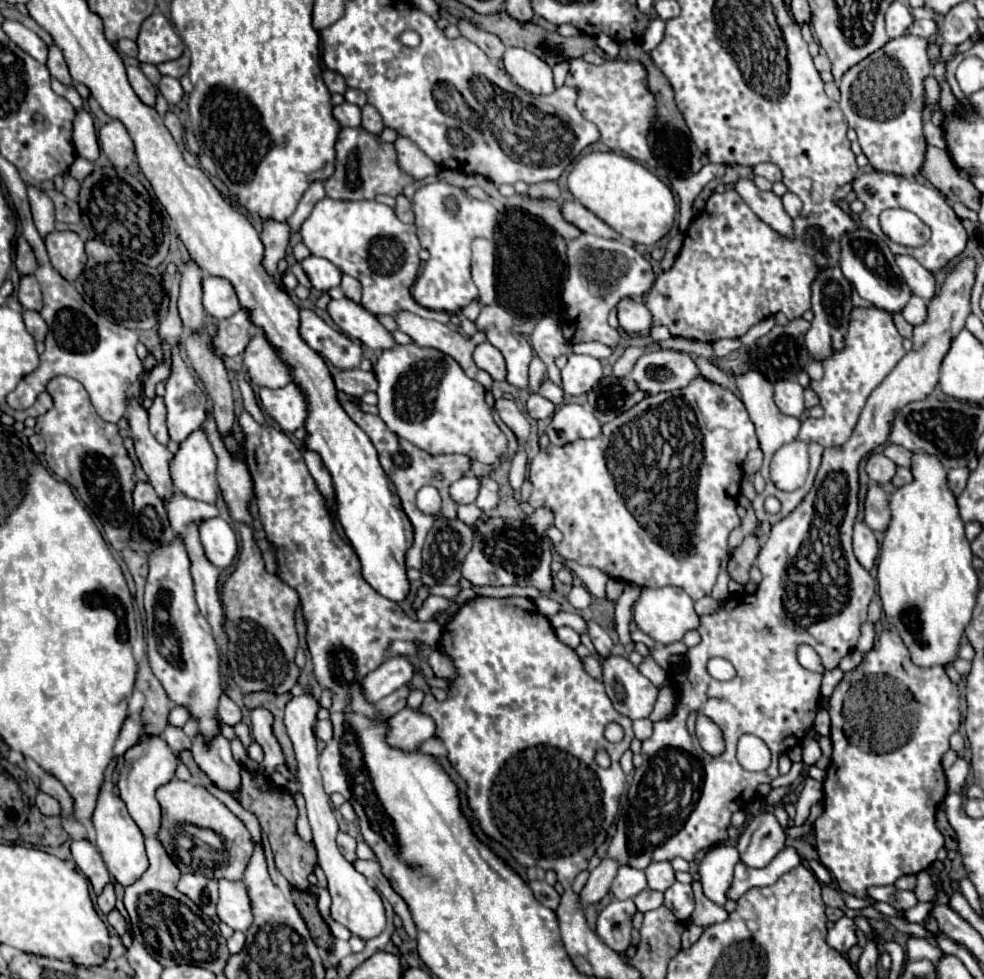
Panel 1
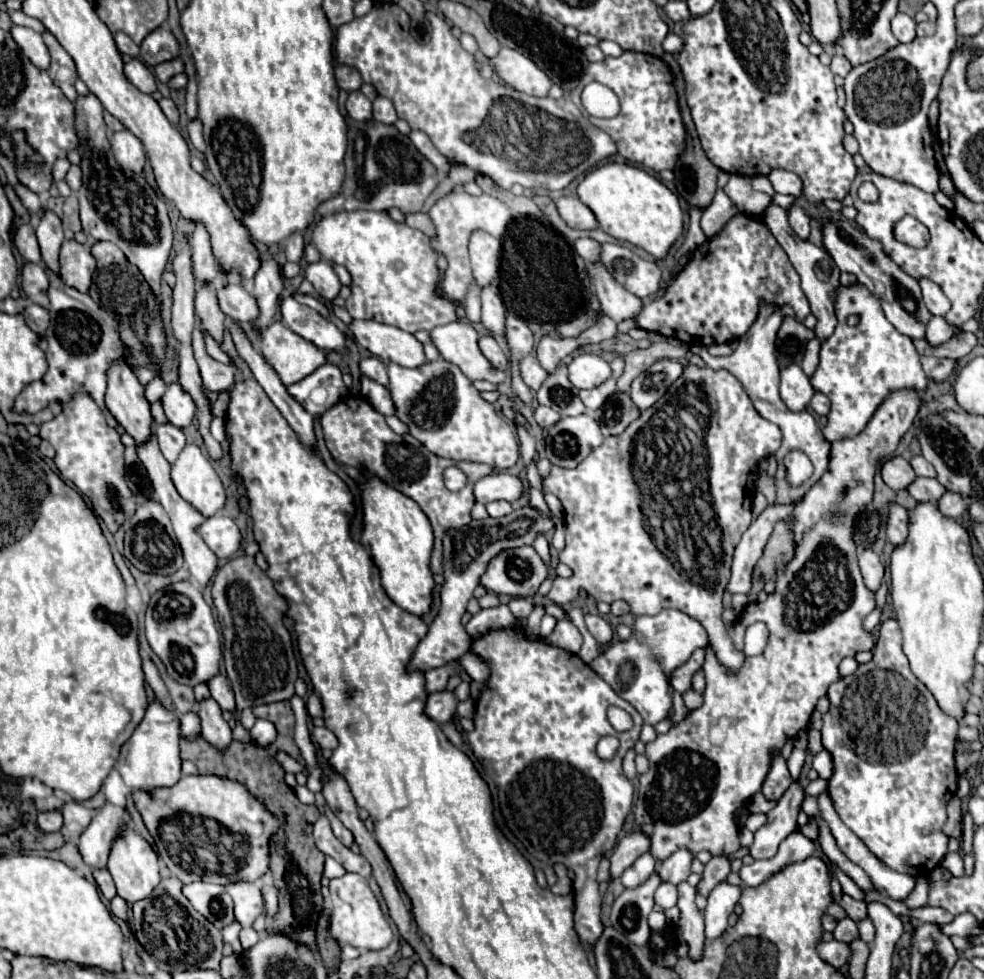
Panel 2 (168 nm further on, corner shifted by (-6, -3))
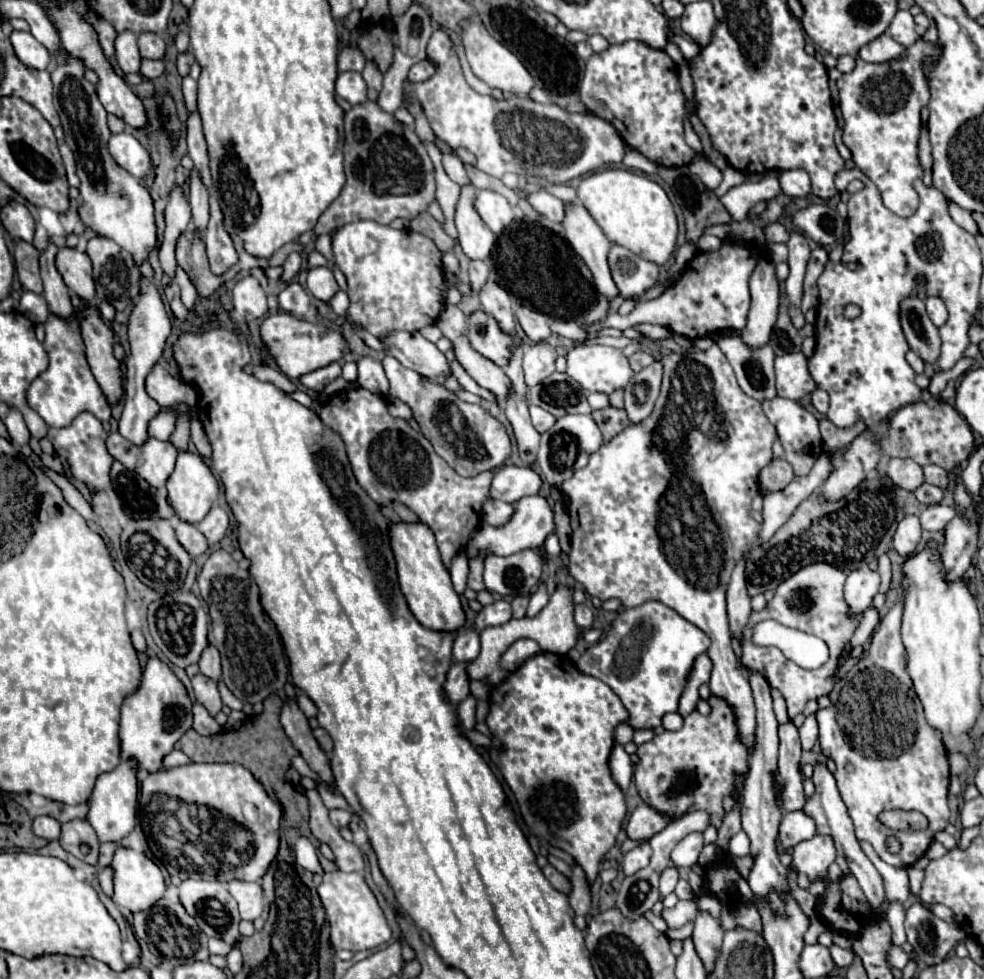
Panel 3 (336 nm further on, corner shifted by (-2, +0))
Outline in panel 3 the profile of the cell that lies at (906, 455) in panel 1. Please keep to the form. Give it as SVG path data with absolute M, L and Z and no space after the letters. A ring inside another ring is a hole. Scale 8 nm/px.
M926 466L924 468L924 476L926 476L926 482L928 484L934 484L934 486L938 486L938 488L948 488L950 486L950 476L948 476L948 472L944 470L944 468L940 468L940 466Z

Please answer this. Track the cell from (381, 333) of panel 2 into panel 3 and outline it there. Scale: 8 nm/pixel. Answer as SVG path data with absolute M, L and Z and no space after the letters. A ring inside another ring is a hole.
M392 332L386 340L394 358L398 358L406 368L416 370L426 378L450 376L450 364L436 348L436 344L428 342L420 332Z

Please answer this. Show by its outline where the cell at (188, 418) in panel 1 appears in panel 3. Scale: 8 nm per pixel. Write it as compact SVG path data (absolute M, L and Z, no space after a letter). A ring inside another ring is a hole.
M156 364L150 374L146 376L146 392L162 406L162 408L174 408L176 404L188 404L196 406L198 394L194 388L190 388L180 378L170 376L160 364Z

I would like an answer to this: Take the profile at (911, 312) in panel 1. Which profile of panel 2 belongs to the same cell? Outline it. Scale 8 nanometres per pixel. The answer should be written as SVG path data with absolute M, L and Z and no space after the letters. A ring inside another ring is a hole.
M932 315L932 319L928 321L926 325L926 339L928 339L931 345L940 345L950 339L952 331L956 331L954 325L950 325L946 321L946 317L940 317L940 315Z

